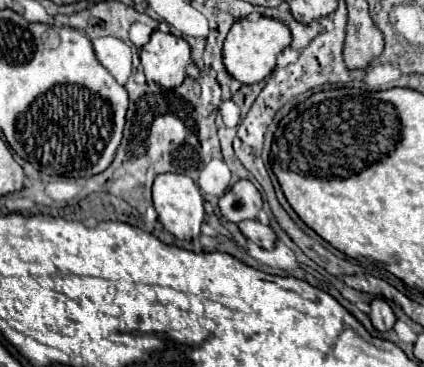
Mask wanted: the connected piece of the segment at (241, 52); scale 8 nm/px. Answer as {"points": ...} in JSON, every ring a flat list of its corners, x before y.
{"points":[[259,16,255,20,251,18,239,18,227,38,225,38,225,46,223,46,223,64,227,68,227,72,243,82,243,84,255,84,261,82,263,78,267,78,271,74,271,70,275,68,277,56,291,44,291,32,289,28,275,18,265,18]]}

